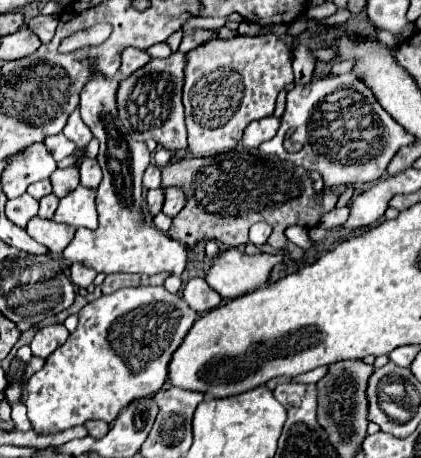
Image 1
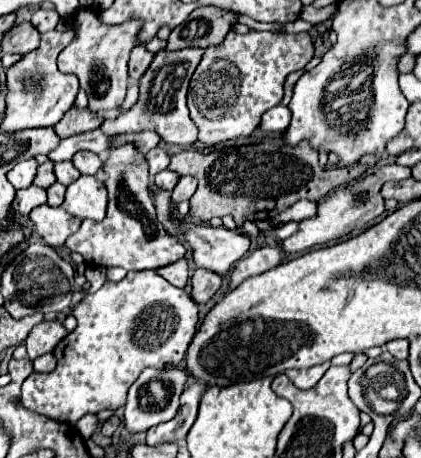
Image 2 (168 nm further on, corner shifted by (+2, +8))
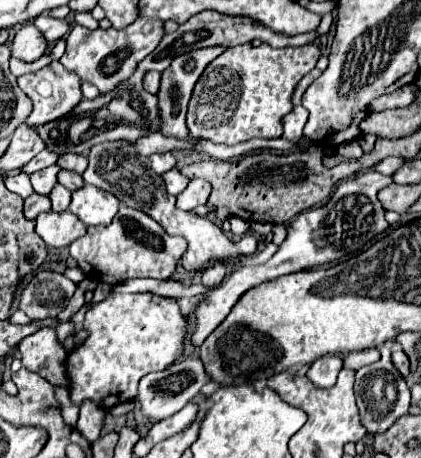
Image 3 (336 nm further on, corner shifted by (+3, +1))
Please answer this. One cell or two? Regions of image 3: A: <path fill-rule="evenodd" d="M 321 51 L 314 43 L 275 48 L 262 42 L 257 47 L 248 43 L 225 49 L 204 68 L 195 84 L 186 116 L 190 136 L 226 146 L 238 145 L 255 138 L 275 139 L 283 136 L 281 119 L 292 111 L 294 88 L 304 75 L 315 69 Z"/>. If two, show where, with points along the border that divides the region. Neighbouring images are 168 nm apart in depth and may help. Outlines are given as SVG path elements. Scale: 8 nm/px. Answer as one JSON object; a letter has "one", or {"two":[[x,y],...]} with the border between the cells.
{"A":"one"}

